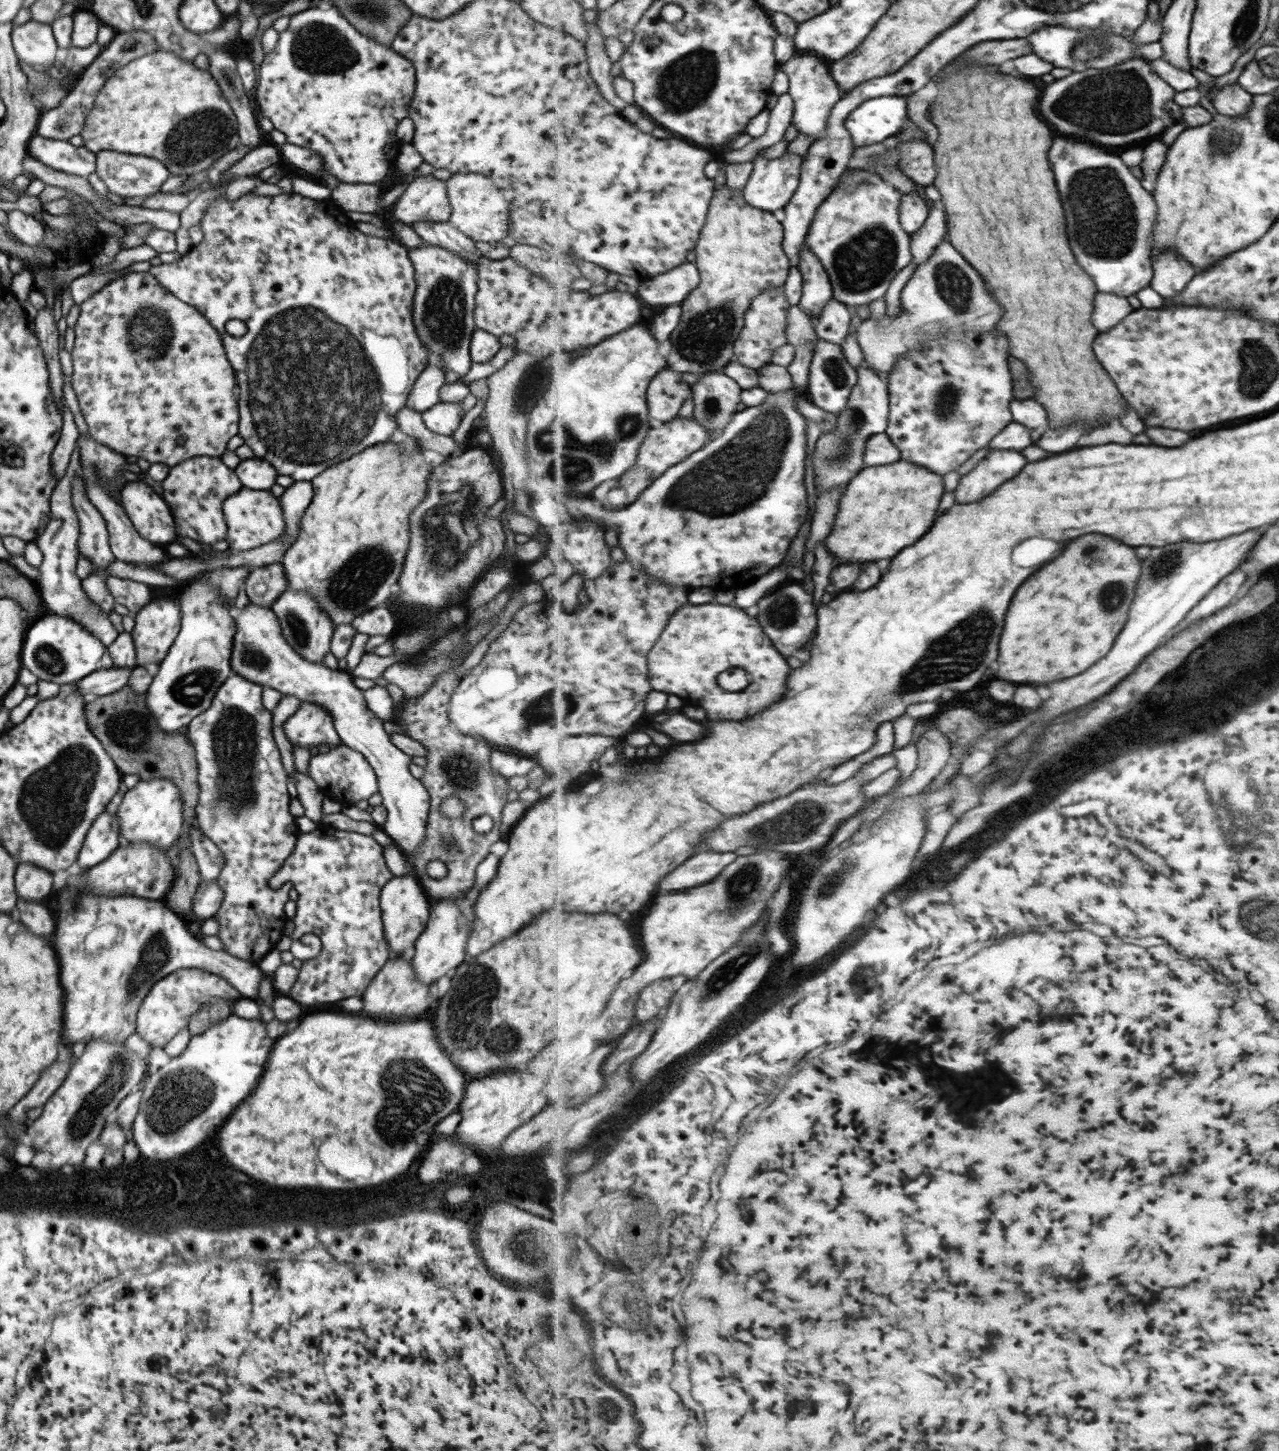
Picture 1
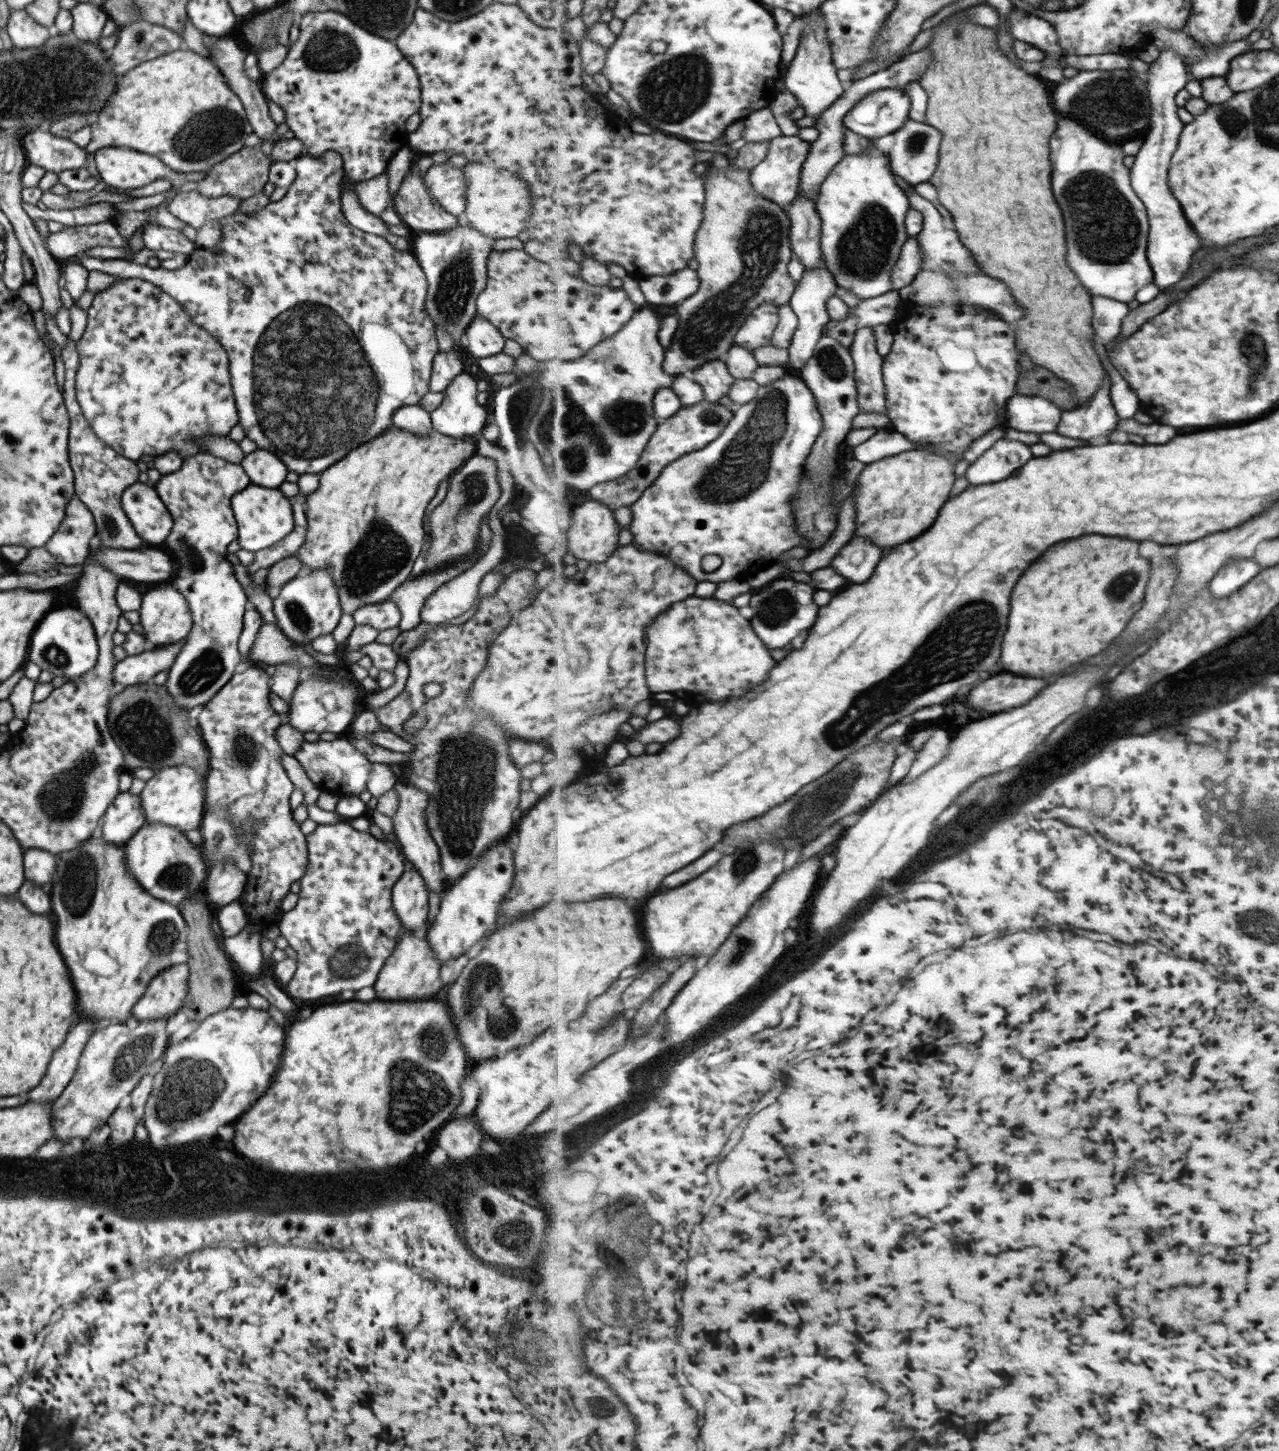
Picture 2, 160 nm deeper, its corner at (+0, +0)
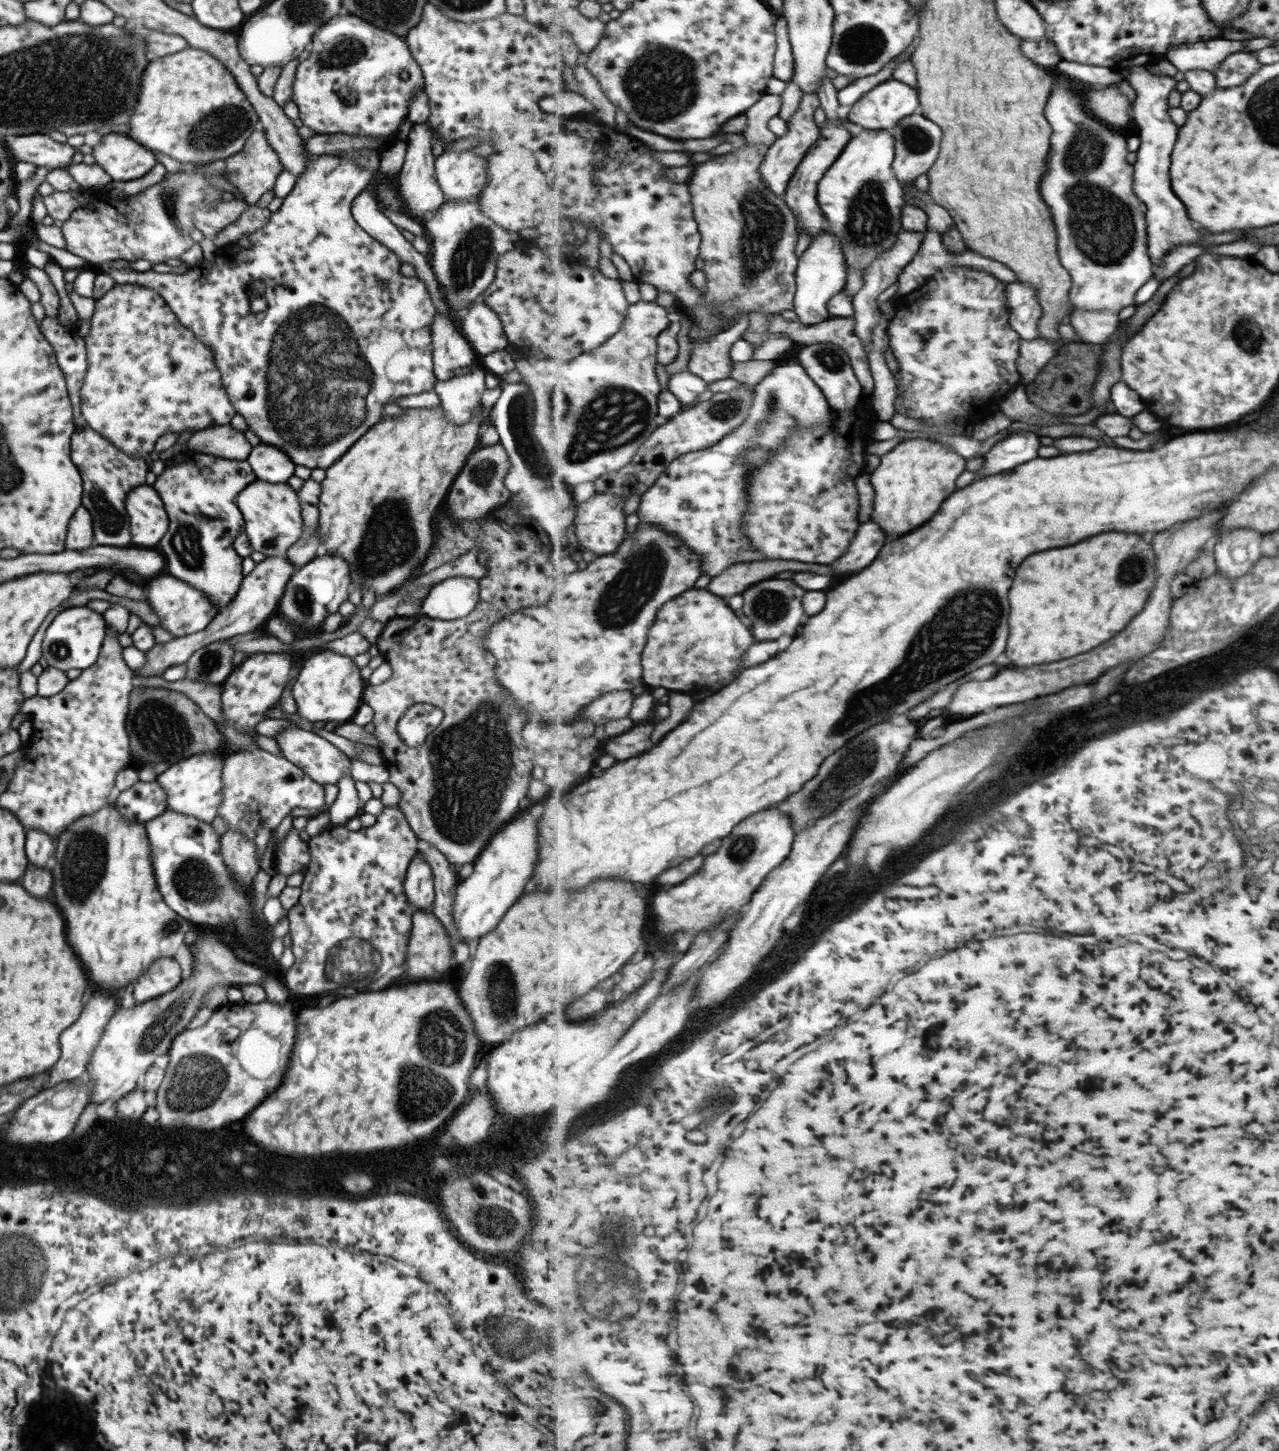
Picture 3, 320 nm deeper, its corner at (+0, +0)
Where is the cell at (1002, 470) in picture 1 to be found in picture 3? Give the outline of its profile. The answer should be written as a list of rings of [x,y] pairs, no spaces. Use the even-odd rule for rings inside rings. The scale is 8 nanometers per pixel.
[[[1029,430],[1013,431],[987,452],[985,466],[978,474],[981,476],[981,472],[983,472],[983,476],[987,477],[1001,474],[1001,472],[1007,472],[1007,470],[1013,470],[1019,464],[1025,464],[1029,460],[1035,460],[1039,456],[1041,447],[1041,438],[1039,435]]]

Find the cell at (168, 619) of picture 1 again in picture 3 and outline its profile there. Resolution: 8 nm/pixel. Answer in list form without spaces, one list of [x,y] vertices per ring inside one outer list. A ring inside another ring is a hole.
[[[167,572],[151,578],[145,586],[145,603],[157,614],[159,626],[175,637],[203,630],[216,613],[216,608],[205,598],[205,594]]]

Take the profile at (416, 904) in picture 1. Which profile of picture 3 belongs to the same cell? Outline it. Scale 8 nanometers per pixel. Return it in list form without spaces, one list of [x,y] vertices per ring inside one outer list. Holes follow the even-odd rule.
[[[416,853],[410,860],[403,879],[403,892],[414,910],[426,909],[434,899],[432,870],[425,861]]]

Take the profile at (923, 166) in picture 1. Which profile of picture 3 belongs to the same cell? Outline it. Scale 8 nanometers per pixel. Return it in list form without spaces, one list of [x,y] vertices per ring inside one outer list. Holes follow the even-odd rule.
[[[918,111],[889,132],[896,138],[896,160],[892,166],[896,177],[902,183],[913,183],[917,176],[927,174],[939,158],[943,130]]]

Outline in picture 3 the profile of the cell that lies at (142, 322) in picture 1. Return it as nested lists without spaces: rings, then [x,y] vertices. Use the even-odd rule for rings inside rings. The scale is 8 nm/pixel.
[[[114,284],[114,287],[109,289],[100,298],[95,301],[94,311],[89,320],[89,331],[83,338],[85,342],[85,356],[87,367],[83,379],[81,380],[80,395],[80,413],[86,420],[86,423],[95,432],[98,432],[103,438],[106,438],[117,450],[129,458],[141,458],[146,460],[153,456],[153,444],[155,440],[162,434],[167,432],[176,432],[179,434],[183,430],[191,429],[192,432],[198,430],[216,427],[227,424],[230,418],[236,413],[231,406],[227,394],[223,391],[220,372],[215,367],[215,359],[209,348],[201,345],[197,338],[187,328],[181,326],[177,318],[172,313],[172,310],[167,306],[167,303],[154,290],[148,286],[139,286],[138,284]]]

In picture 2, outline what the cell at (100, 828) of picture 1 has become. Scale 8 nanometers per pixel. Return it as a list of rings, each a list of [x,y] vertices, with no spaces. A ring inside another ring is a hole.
[[[119,792],[105,810],[97,831],[108,843],[118,845],[127,839],[145,822],[139,806],[139,795]]]

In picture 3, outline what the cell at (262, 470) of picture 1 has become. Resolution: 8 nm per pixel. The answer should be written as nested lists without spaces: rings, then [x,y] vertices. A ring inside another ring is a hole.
[[[259,442],[252,446],[245,460],[257,480],[270,483],[285,483],[293,476],[295,465],[277,447]]]

